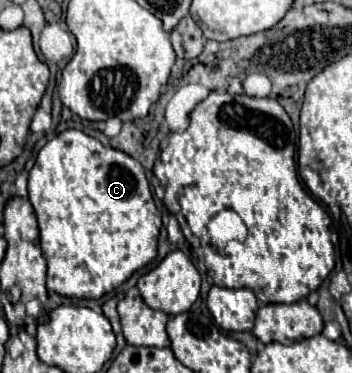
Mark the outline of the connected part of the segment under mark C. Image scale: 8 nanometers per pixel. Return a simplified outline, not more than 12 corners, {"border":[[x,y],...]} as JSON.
{"border":[[78,129],[28,201],[47,289],[100,299],[156,257],[142,165]]}

